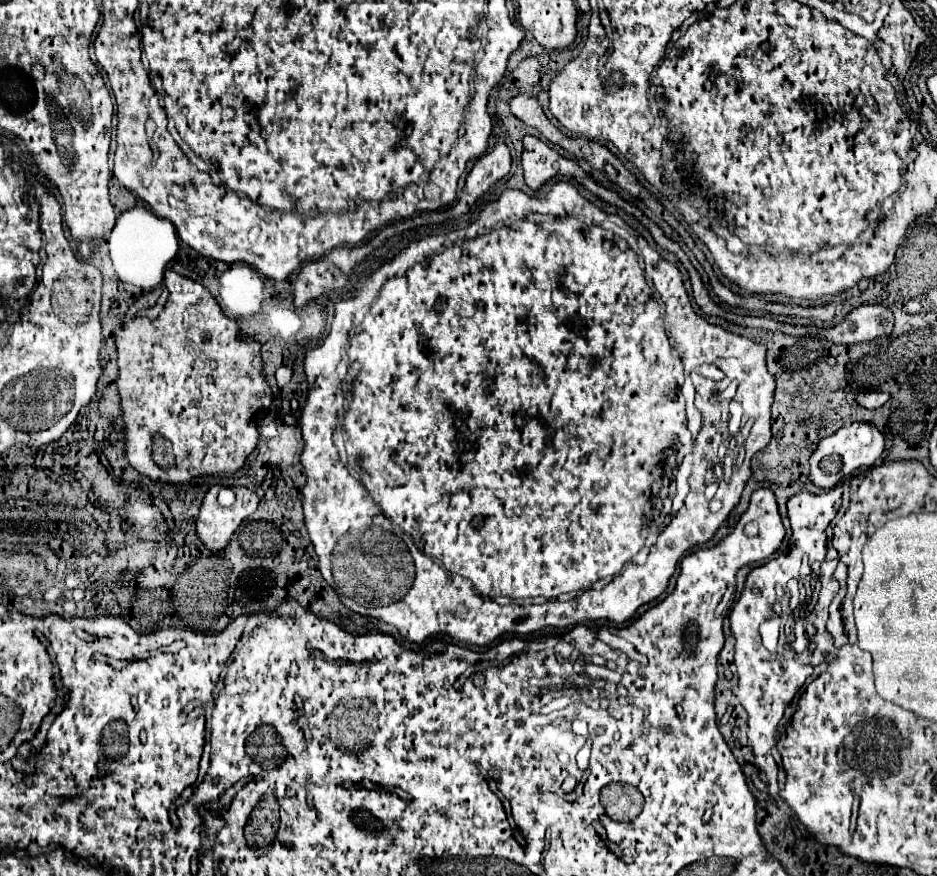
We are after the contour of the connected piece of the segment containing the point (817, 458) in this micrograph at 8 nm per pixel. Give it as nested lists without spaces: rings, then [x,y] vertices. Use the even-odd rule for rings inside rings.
[[[853,422],[849,426],[843,426],[839,428],[833,436],[827,436],[819,442],[817,450],[811,454],[809,458],[809,480],[813,480],[813,484],[817,488],[825,488],[825,490],[831,490],[833,486],[837,486],[841,482],[843,476],[849,476],[853,470],[861,468],[861,466],[871,466],[883,452],[885,448],[885,440],[883,440],[883,434],[873,426],[873,424],[867,424],[867,422]],[[829,454],[839,454],[841,460],[843,460],[843,468],[839,474],[825,474],[821,468],[819,468],[819,462],[829,456]]]

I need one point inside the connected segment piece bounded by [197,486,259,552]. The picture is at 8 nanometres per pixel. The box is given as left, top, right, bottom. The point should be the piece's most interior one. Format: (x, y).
(215, 526)

